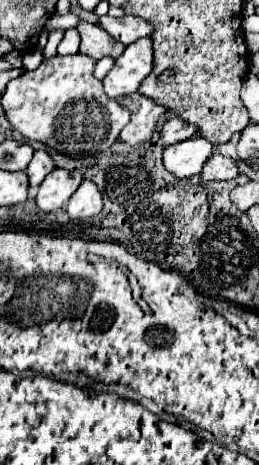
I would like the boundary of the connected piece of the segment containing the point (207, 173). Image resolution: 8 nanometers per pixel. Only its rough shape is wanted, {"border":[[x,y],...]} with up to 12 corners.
{"border":[[214,151],[200,171],[200,181],[234,179],[236,163]]}

